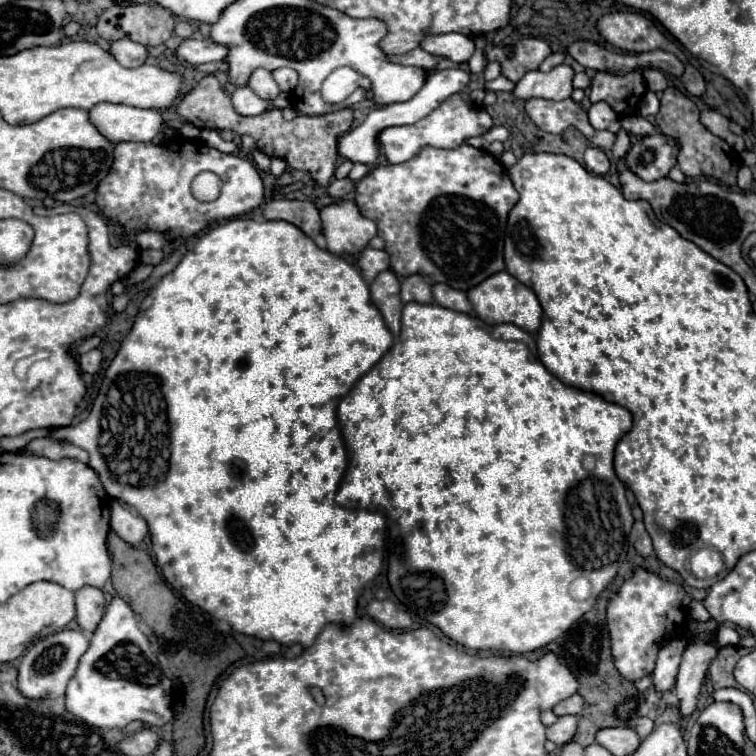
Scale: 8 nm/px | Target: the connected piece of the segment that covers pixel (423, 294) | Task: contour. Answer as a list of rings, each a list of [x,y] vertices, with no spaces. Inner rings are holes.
[[[409,275],[403,279],[401,285],[401,299],[403,303],[433,303],[433,293],[431,285],[421,277],[421,275]]]

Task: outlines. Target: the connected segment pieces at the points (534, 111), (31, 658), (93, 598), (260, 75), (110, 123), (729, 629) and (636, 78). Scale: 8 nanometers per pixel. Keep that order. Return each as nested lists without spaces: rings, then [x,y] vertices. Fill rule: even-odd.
[[[537,99],[537,103],[525,103],[525,111],[531,117],[531,121],[547,131],[547,133],[561,133],[567,127],[577,127],[595,147],[611,149],[615,143],[615,135],[609,131],[597,131],[589,125],[587,113],[573,101],[547,101]]]
[[[63,629],[45,639],[35,641],[29,651],[23,655],[19,665],[19,691],[29,699],[47,699],[47,697],[63,697],[69,679],[73,677],[81,655],[89,647],[89,637],[83,631]]]
[[[81,587],[75,593],[75,607],[79,627],[91,635],[105,613],[105,595],[97,587]]]
[[[257,69],[253,75],[251,75],[251,79],[249,79],[249,83],[247,83],[261,99],[275,99],[277,95],[279,95],[279,87],[277,87],[277,83],[275,83],[275,79],[273,79],[273,75],[269,73],[269,71],[265,71],[265,69]]]
[[[113,103],[95,105],[89,111],[89,119],[111,143],[149,143],[155,135],[163,131],[165,125],[165,119],[159,115],[159,111]]]
[[[721,625],[715,631],[717,647],[727,647],[727,645],[737,645],[739,643],[739,633],[733,626]]]
[[[631,71],[625,75],[611,75],[611,73],[595,73],[591,81],[591,103],[605,101],[619,117],[633,115],[637,105],[645,93],[645,81],[639,71]]]

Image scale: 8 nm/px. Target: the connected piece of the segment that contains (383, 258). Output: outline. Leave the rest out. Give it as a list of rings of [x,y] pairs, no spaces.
[[[367,247],[361,255],[359,255],[359,267],[363,273],[363,279],[367,283],[371,283],[381,271],[389,269],[389,255],[385,251],[377,251]]]

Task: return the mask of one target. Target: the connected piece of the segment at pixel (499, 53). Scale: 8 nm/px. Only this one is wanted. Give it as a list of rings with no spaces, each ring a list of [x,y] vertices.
[[[529,37],[529,39],[521,39],[515,45],[515,57],[507,59],[503,47],[491,47],[487,49],[487,61],[499,61],[503,67],[503,75],[505,77],[513,77],[513,69],[537,69],[541,65],[541,61],[551,55],[551,49],[545,41]]]

